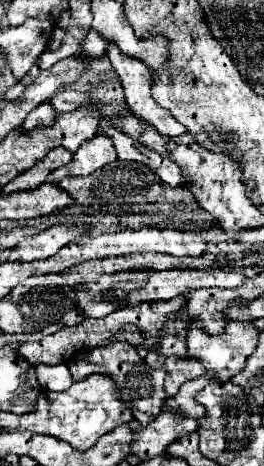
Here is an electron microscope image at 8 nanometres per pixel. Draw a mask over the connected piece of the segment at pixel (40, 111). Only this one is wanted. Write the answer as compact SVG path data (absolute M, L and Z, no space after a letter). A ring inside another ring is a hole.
M43 102L41 106L37 106L31 114L27 114L25 122L23 122L23 128L25 130L31 130L35 126L51 126L51 122L55 120L55 110L49 102Z

